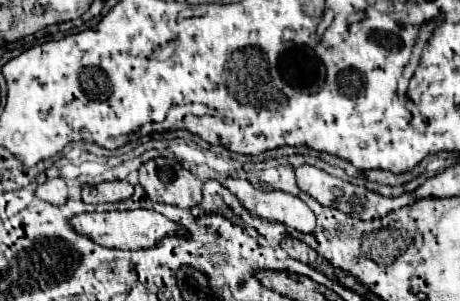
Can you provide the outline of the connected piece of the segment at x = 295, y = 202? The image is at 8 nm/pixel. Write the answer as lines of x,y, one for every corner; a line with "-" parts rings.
225,179
223,185
251,215
283,223
301,233
315,231
315,215
299,197
283,191
261,191
243,179

